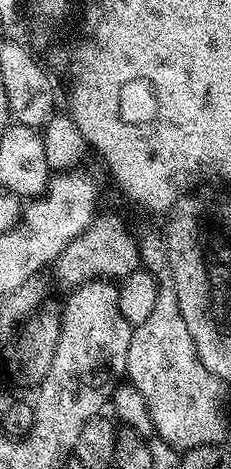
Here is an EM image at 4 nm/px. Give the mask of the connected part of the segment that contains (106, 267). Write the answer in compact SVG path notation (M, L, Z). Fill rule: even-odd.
M99 215L61 251L50 274L58 287L72 292L92 280L121 280L137 271L139 264L137 239L132 238L118 217Z

